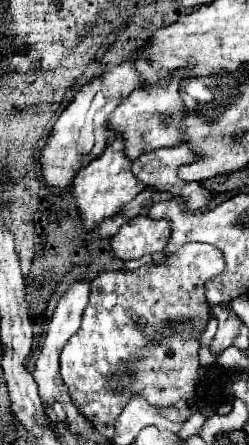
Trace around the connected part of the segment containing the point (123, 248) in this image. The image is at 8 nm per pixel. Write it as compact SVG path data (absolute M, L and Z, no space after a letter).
M148 215L132 217L122 225L120 233L110 239L112 251L118 259L138 259L146 253L156 253L166 247L170 239L170 223L166 219L154 221Z

